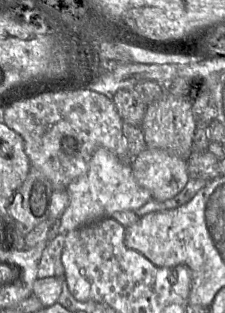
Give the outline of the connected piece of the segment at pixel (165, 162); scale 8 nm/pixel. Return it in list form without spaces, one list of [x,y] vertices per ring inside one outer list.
[[[150,147],[133,157],[132,171],[137,183],[157,201],[175,197],[189,180],[185,158]]]

